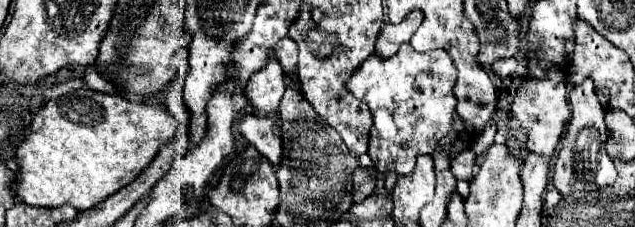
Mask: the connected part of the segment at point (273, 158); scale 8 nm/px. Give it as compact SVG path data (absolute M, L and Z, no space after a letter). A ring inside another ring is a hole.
M245 115L239 119L239 131L241 135L255 145L255 149L265 155L275 167L281 161L281 139L277 139L279 125L271 121L269 117L257 117L257 115Z

